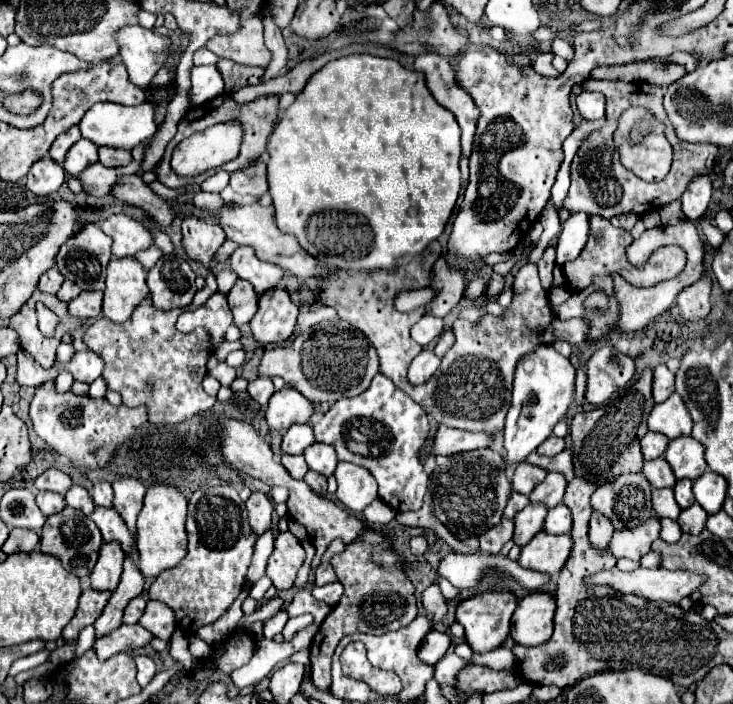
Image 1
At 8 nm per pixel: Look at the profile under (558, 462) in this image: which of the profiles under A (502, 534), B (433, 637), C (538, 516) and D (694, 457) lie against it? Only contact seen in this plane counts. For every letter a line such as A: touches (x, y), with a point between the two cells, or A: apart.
A: apart
B: apart
C: apart
D: apart

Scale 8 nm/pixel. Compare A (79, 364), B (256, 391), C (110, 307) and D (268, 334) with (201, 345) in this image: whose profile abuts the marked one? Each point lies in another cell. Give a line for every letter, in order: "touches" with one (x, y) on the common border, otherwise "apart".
A: touches (100, 358)
B: apart
C: touches (129, 316)
D: apart

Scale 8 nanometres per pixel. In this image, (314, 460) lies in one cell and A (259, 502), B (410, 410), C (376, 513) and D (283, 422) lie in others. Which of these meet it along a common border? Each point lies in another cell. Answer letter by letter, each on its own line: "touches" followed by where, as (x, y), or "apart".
A: apart
B: touches (332, 448)
C: apart
D: apart

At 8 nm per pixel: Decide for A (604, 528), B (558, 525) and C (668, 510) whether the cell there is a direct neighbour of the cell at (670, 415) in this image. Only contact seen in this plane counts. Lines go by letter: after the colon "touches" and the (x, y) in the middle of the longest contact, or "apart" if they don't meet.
A: apart
B: apart
C: apart

